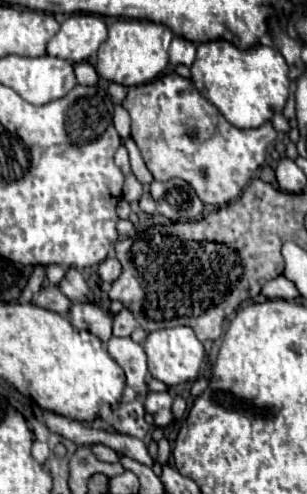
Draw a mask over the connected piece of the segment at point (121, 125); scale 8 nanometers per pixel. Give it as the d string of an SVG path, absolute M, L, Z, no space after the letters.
M117 105L115 107L115 113L113 113L113 117L115 117L115 129L117 129L117 133L119 133L119 137L125 141L127 137L129 137L129 125L131 125L131 119L129 119L129 113L121 107L121 105Z

